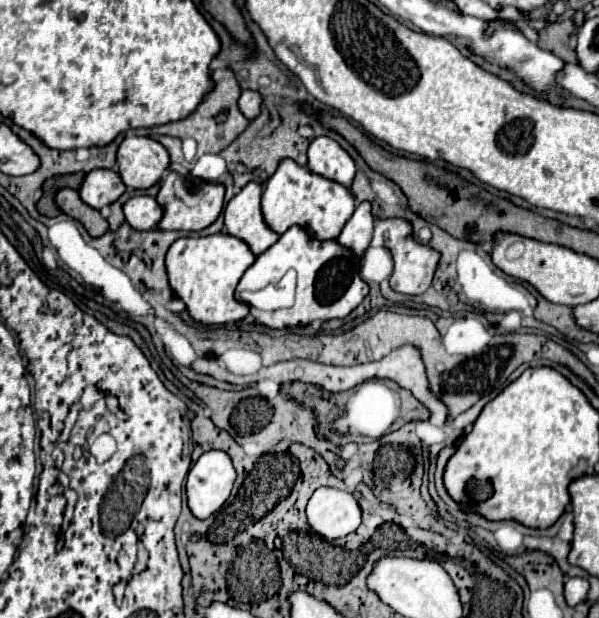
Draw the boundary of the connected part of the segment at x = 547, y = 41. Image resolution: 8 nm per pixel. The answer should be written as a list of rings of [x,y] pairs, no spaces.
[[[555,23],[555,25],[539,31],[539,35],[541,35],[539,47],[555,53],[561,59],[567,59],[569,63],[577,63],[577,53],[569,47],[569,39],[575,33],[577,33],[577,27],[573,23]]]

